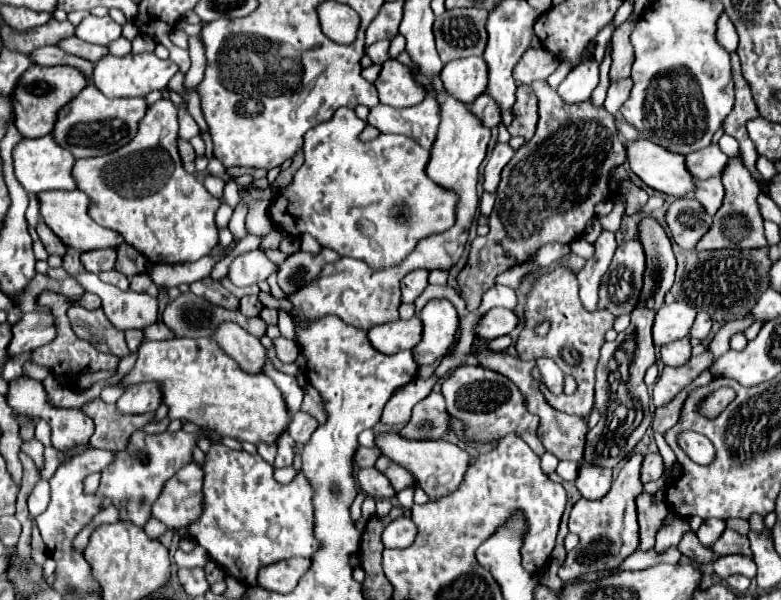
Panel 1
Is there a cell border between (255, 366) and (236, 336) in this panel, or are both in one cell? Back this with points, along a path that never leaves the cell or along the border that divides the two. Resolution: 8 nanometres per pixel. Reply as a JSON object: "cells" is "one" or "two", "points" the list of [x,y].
{"cells":"one","points":[[249,348]]}

